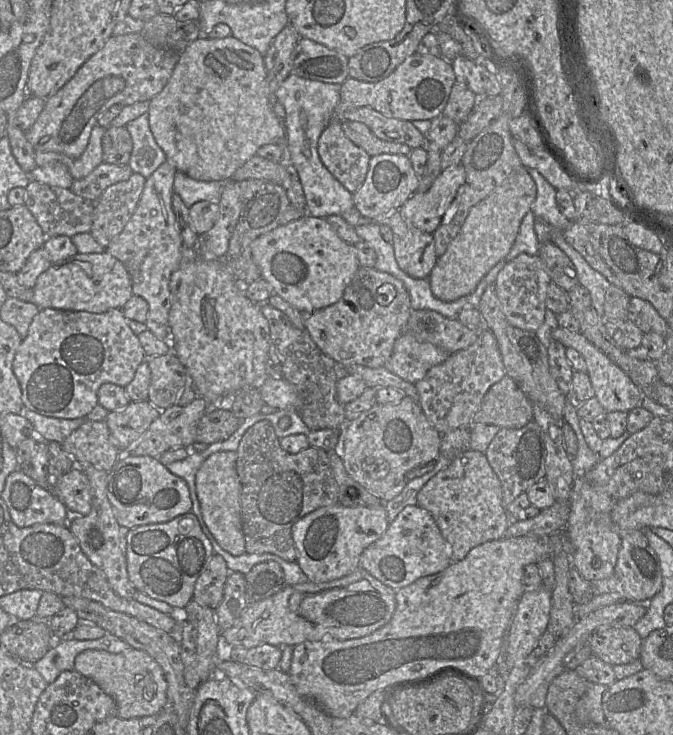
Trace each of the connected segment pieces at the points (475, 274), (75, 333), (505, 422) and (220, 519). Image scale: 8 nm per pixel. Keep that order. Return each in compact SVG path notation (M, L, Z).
M521 166L485 199L473 206L458 235L438 258L428 279L433 295L444 302L453 302L475 291L482 278L511 250L524 216L536 199L537 186Z
M40 309L33 318L27 336L16 351L12 369L19 381L23 405L31 411L53 418L85 418L98 405L97 393L104 383L125 388L134 378L139 365L146 361L143 347L132 332L120 309L96 314L86 311Z
M505 375L484 395L473 423L520 429L533 420L533 404L516 382Z
M218 451L210 455L200 466L195 487L203 520L219 546L232 556L245 552L240 507L240 480L236 468L236 451Z

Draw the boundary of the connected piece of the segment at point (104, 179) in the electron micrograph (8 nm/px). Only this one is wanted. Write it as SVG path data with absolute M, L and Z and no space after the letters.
M103 162L86 177L74 180L69 189L88 201L96 201L109 186L128 180L132 174L128 164Z

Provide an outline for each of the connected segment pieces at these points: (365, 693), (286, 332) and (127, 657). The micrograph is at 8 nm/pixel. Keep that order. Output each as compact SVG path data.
M503 537L472 548L466 557L445 570L419 578L396 591L396 609L390 621L362 638L345 641L305 641L294 646L289 675L298 693L319 704L329 715L348 718L358 705L377 690L401 679L426 675L442 666L456 666L483 676L499 664L505 636L524 593L523 571L531 563L551 557L550 537Z
M268 302L260 305L270 329L269 358L273 374L293 385L298 393L298 413L304 424L313 430L342 430L347 421L344 405L336 398L336 362L323 354L308 332L296 328L288 317Z
M131 648L120 654L85 650L78 654L74 670L94 681L117 705L121 719L157 716L167 701L167 682L160 665L146 652Z

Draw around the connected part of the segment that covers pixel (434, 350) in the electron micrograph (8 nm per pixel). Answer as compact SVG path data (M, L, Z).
M403 332L395 341L392 354L383 367L401 379L415 384L449 355L450 353L434 344L419 342L409 332Z

